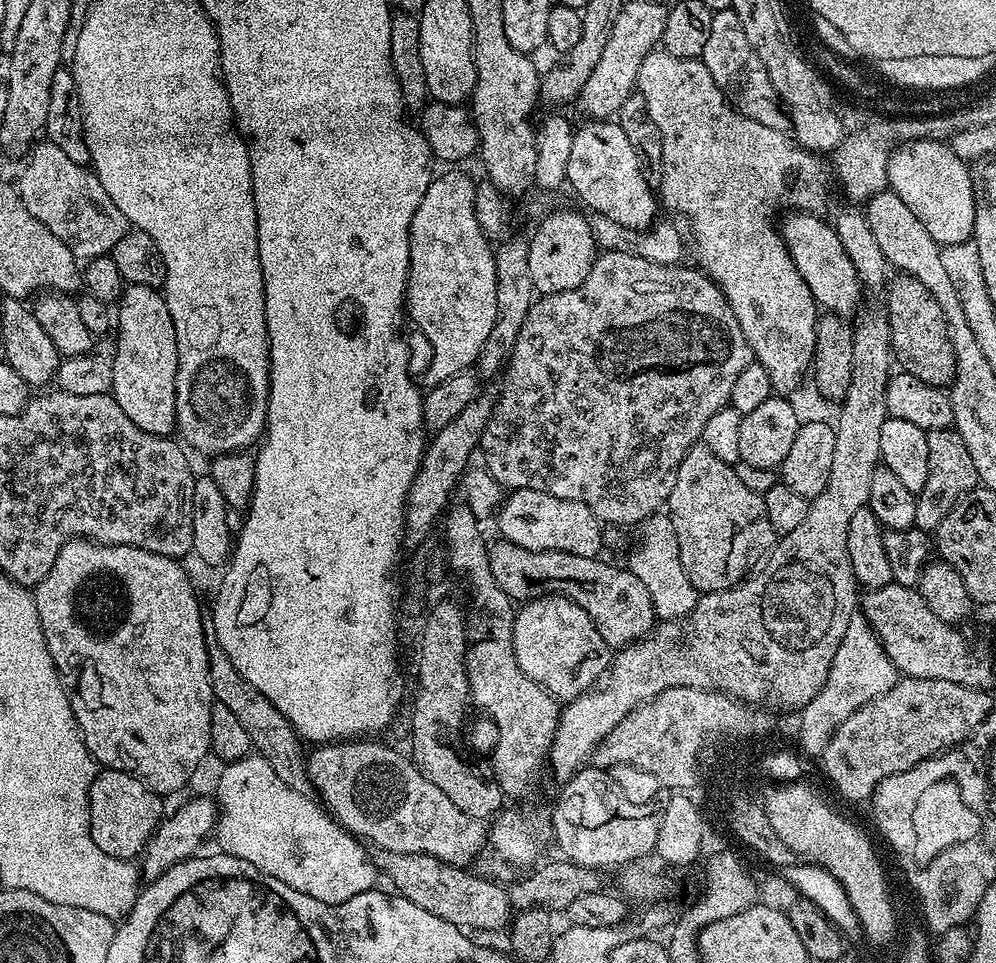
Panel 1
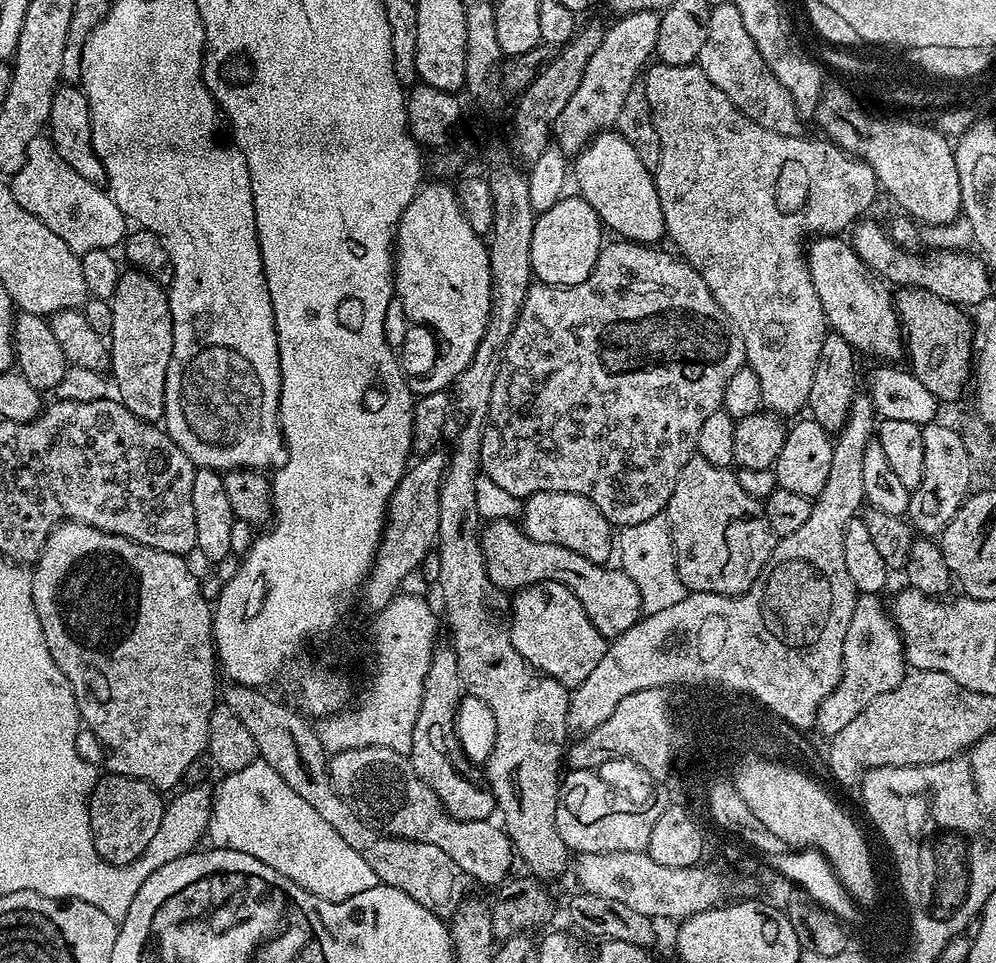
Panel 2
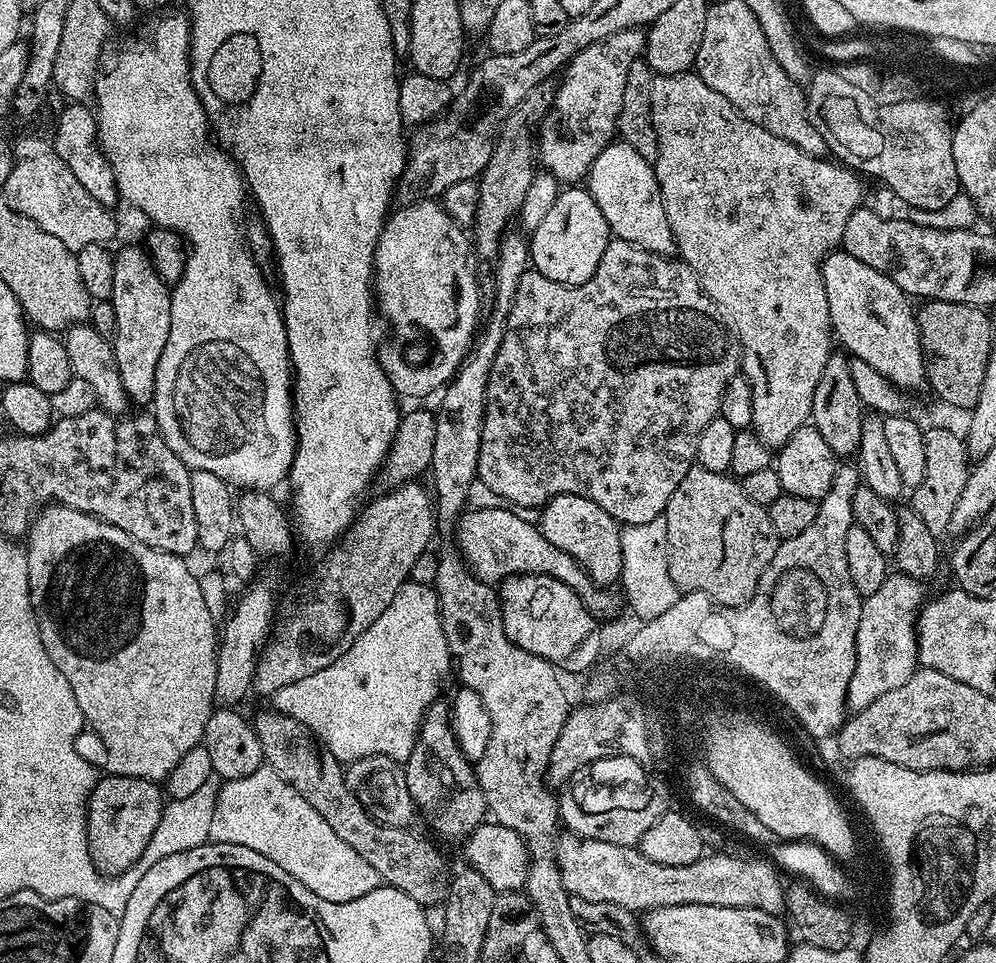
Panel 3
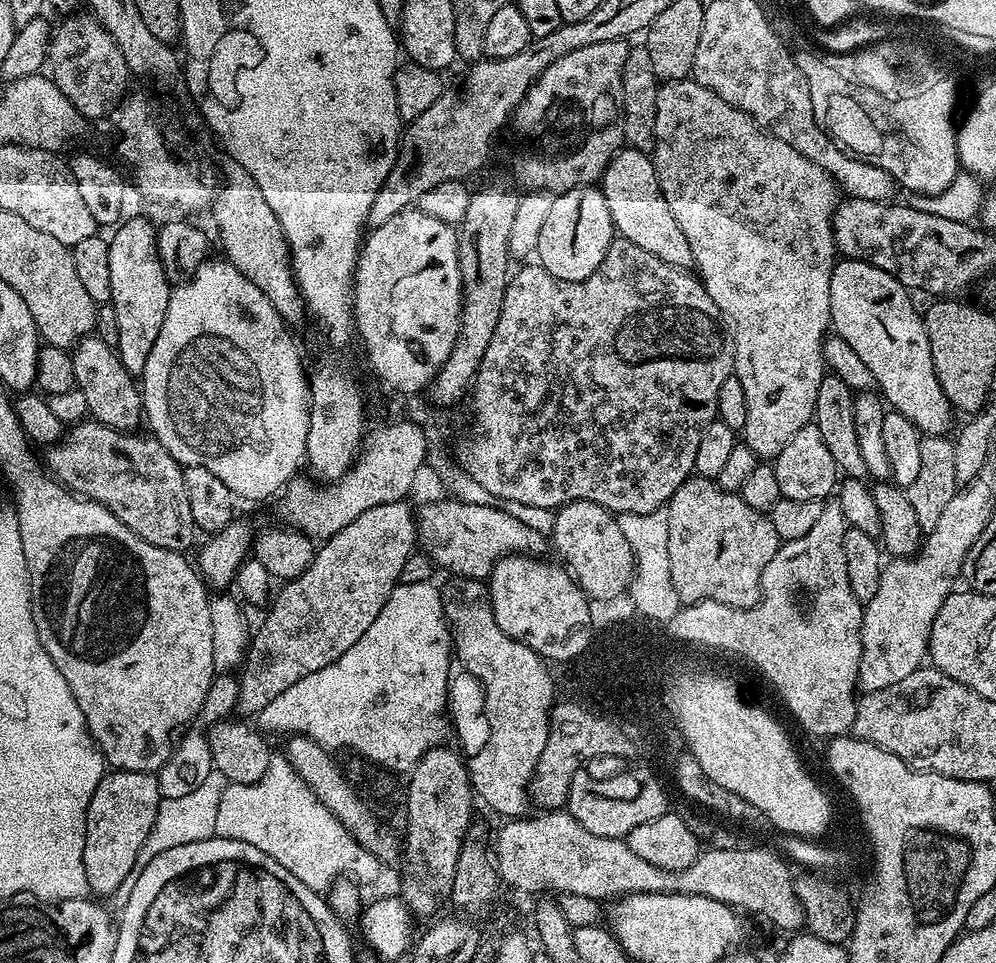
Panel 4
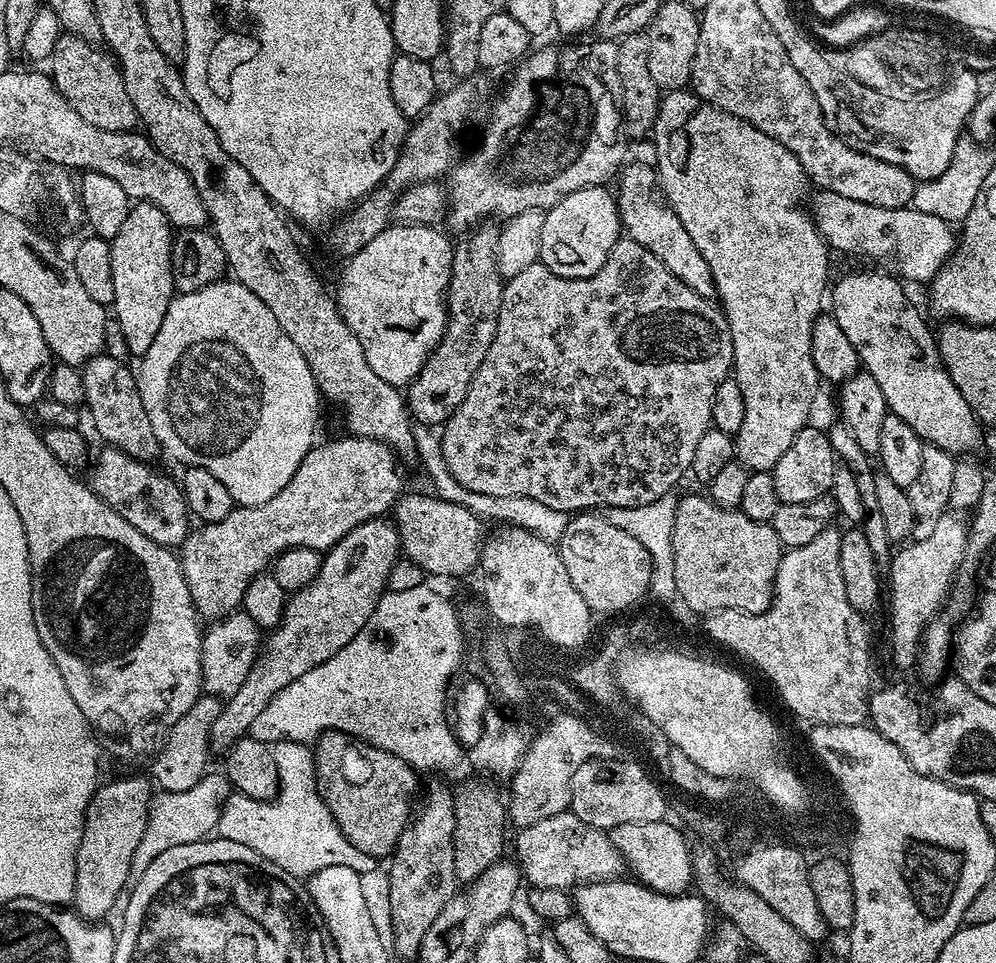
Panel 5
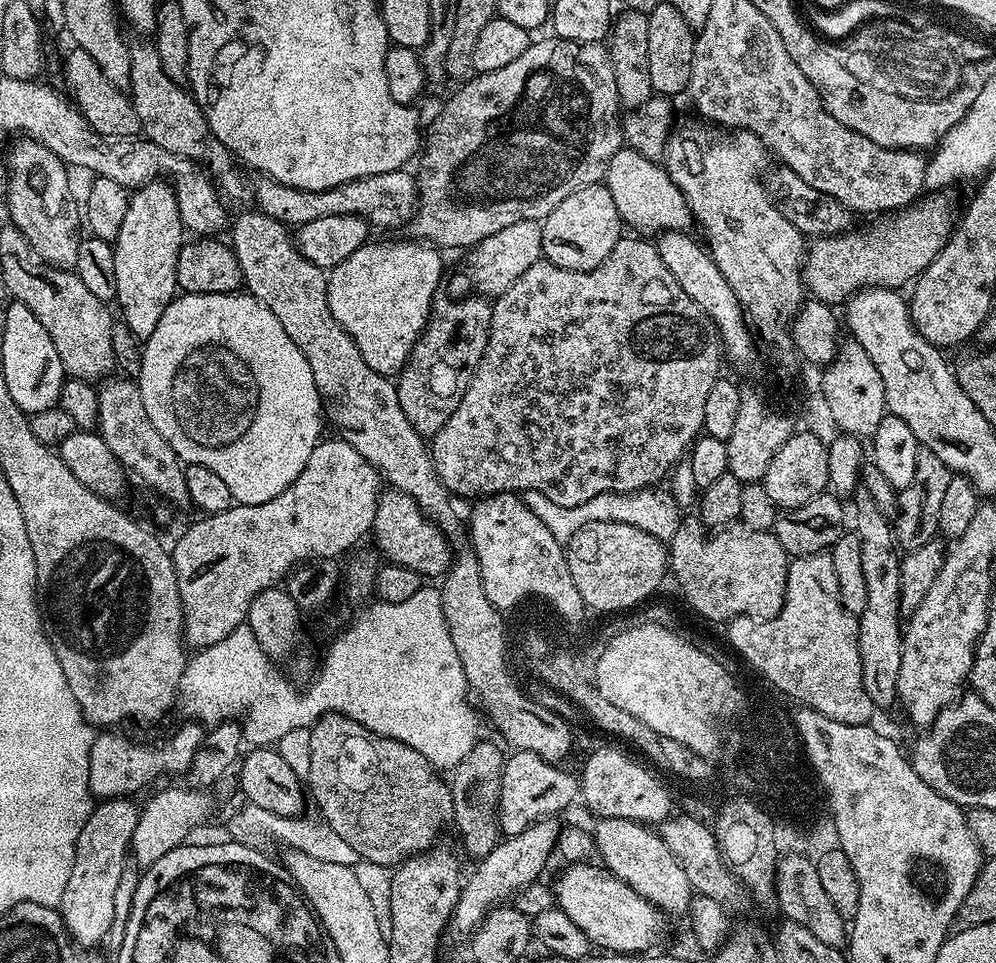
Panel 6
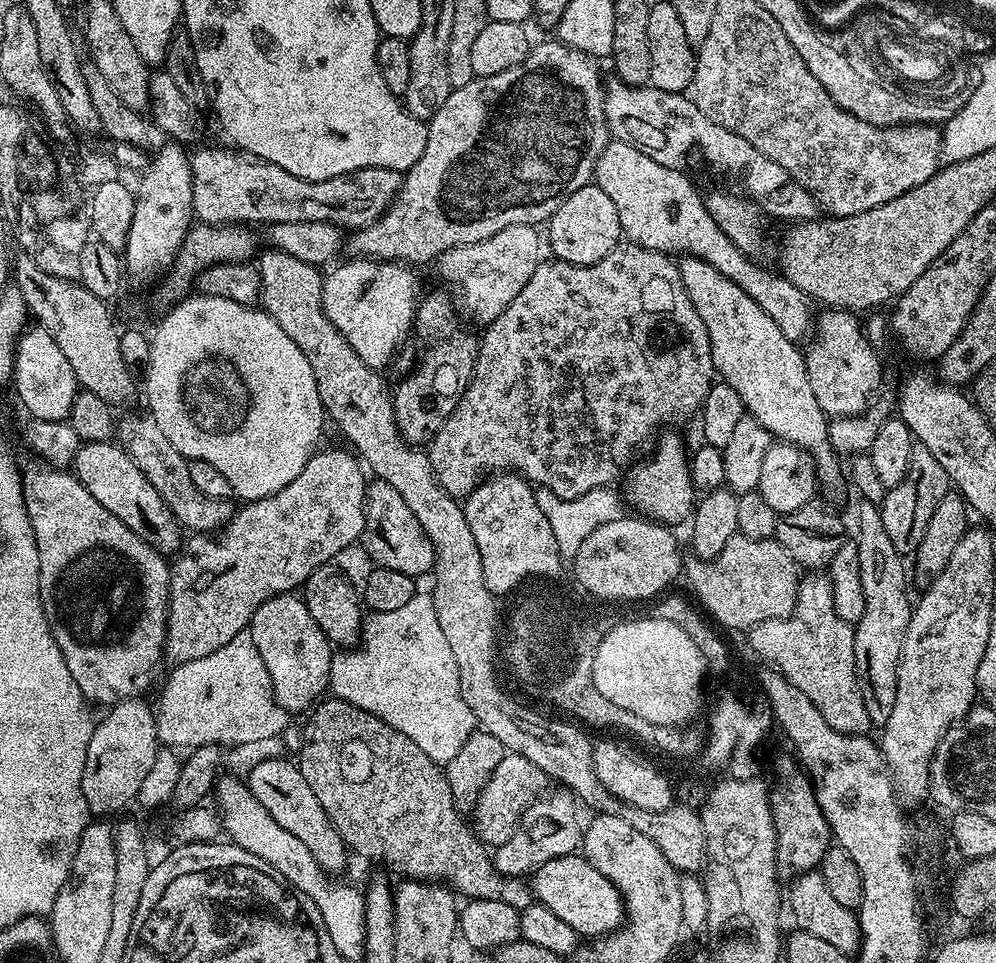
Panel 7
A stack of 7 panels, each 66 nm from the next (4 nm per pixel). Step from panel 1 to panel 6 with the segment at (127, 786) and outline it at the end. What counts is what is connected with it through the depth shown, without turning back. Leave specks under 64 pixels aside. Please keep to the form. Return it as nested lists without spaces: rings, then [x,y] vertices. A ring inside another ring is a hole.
[[[132,798],[100,800],[89,811],[82,834],[78,834],[70,882],[62,890],[58,911],[72,939],[81,946],[96,946],[99,940],[101,943],[114,922],[114,893],[122,879],[122,870],[130,862],[128,847],[140,824],[136,802]]]

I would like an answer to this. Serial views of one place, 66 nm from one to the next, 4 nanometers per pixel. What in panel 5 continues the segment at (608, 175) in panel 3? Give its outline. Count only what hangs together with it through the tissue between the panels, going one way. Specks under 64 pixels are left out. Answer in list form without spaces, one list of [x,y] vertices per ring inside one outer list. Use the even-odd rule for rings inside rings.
[[[625,163],[619,173],[619,180],[620,185],[614,188],[614,195],[616,204],[620,207],[620,222],[627,239],[646,246],[646,250],[650,250],[650,254],[654,254],[654,258],[658,258],[658,262],[662,262],[662,266],[666,266],[666,270],[674,274],[674,278],[686,282],[690,290],[700,296],[715,297],[716,287],[710,266],[706,266],[706,258],[702,258],[698,246],[694,246],[690,234],[686,234],[686,226],[682,226],[678,214],[674,214],[662,199],[655,167],[651,163]]]

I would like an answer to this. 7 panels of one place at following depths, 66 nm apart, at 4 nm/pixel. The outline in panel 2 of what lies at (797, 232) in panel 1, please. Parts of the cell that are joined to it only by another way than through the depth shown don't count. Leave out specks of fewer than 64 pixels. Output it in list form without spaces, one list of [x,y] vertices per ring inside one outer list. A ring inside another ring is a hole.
[[[839,235],[818,236],[807,245],[806,255],[810,278],[814,282],[814,290],[818,290],[818,302],[822,302],[829,329],[835,335],[846,338],[846,342],[850,342],[850,346],[855,348],[857,353],[869,352],[870,355],[877,356],[880,362],[896,362],[899,356],[901,359],[906,349],[900,316],[896,313],[893,289],[864,265],[851,243]]]

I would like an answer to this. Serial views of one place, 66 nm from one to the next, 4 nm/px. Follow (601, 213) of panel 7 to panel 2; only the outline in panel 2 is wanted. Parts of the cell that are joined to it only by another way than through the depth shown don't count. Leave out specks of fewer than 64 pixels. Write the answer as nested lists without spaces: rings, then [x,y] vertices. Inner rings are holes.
[[[579,194],[565,195],[564,199],[550,206],[550,210],[536,217],[534,238],[530,238],[533,277],[539,283],[554,284],[558,288],[582,282],[594,270],[605,240],[606,232],[594,206],[590,206],[590,202],[586,202]]]

